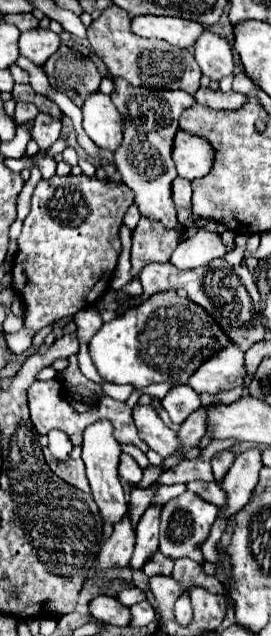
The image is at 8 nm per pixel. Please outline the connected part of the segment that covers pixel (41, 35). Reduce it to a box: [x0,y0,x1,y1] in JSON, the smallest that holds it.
[19,30,59,66]

